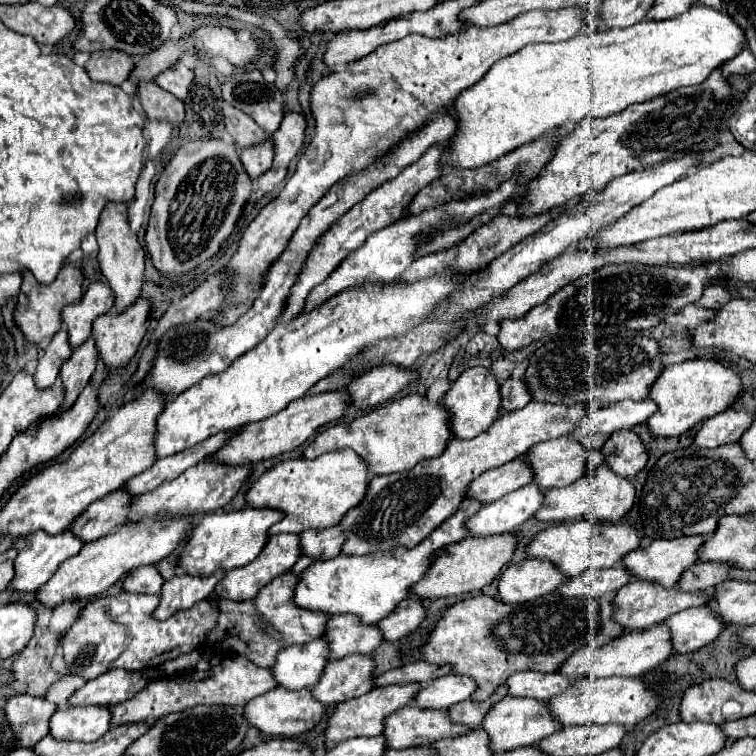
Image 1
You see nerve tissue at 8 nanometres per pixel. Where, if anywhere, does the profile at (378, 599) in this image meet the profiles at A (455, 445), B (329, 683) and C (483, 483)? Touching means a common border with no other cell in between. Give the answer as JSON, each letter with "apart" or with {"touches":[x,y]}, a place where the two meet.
{"A":{"touches":[404,546]},"B":"apart","C":{"touches":[475,500]}}

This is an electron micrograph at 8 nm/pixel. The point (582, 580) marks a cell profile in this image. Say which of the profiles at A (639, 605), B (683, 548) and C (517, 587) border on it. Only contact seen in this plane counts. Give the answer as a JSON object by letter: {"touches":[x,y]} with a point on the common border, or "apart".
{"A":{"touches":[620,588]},"B":{"touches":[628,571]},"C":{"touches":[560,585]}}

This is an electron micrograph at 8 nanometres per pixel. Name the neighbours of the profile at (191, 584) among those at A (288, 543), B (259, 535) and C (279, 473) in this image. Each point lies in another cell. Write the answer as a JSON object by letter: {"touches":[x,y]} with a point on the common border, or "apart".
{"A":{"touches":[215,584]},"B":{"touches":[202,577]},"C":"apart"}

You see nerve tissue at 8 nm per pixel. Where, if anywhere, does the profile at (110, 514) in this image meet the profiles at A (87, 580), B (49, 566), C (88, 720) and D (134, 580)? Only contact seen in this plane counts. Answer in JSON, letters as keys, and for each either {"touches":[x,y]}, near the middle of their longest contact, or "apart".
{"A":{"touches":[105,535]},"B":{"touches":[76,535]},"C":"apart","D":"apart"}

